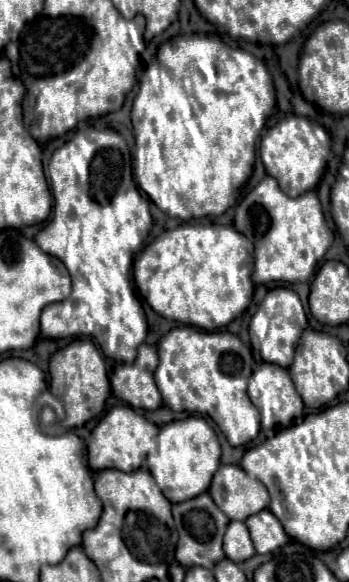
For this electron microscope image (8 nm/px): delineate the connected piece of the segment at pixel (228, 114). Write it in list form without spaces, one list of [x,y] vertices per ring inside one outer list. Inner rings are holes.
[[[215,35],[172,37],[158,47],[155,60],[147,65],[140,77],[140,91],[131,110],[135,139],[133,171],[138,187],[170,217],[200,219],[206,215],[222,215],[238,201],[236,195],[252,175],[256,143],[275,106],[272,77],[266,64],[252,53],[232,48]],[[196,83],[206,85],[206,99],[198,97]]]

